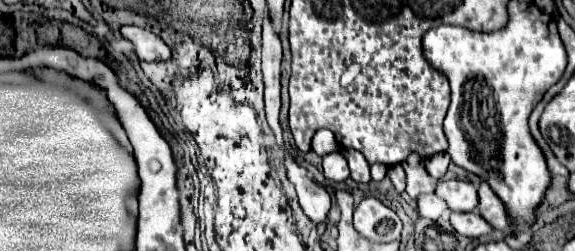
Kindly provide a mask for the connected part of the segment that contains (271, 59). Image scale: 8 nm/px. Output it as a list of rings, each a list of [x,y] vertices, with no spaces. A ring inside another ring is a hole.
[[[266,20],[264,30],[262,30],[264,110],[266,110],[266,122],[270,124],[278,144],[282,146],[282,128],[278,124],[278,114],[280,114],[280,62],[282,62],[280,38],[278,38],[278,32],[272,28],[270,20]]]

